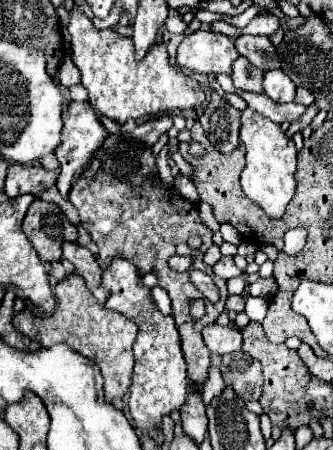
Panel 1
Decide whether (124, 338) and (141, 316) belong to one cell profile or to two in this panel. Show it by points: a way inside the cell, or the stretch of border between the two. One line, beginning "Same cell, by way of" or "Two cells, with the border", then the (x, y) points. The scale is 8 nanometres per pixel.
Two cells, with the border (104, 305), (108, 310), (113, 310), (125, 316), (138, 327), (138, 333), (133, 345), (135, 364), (126, 400)

